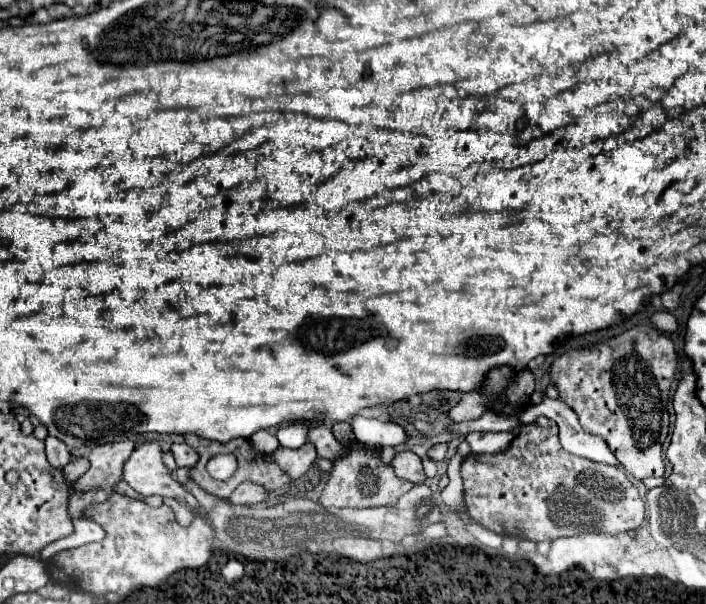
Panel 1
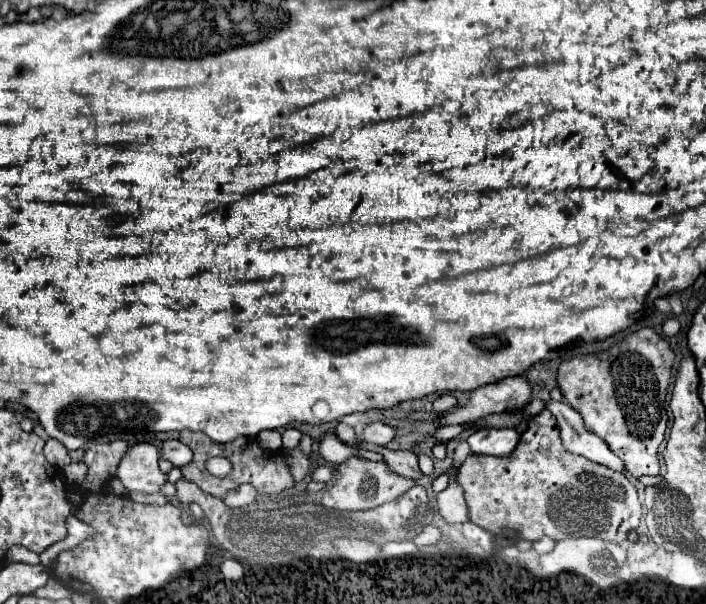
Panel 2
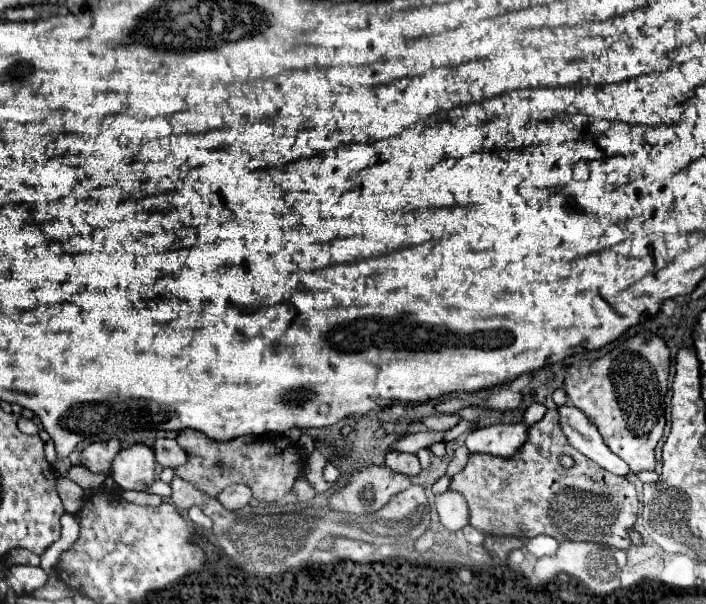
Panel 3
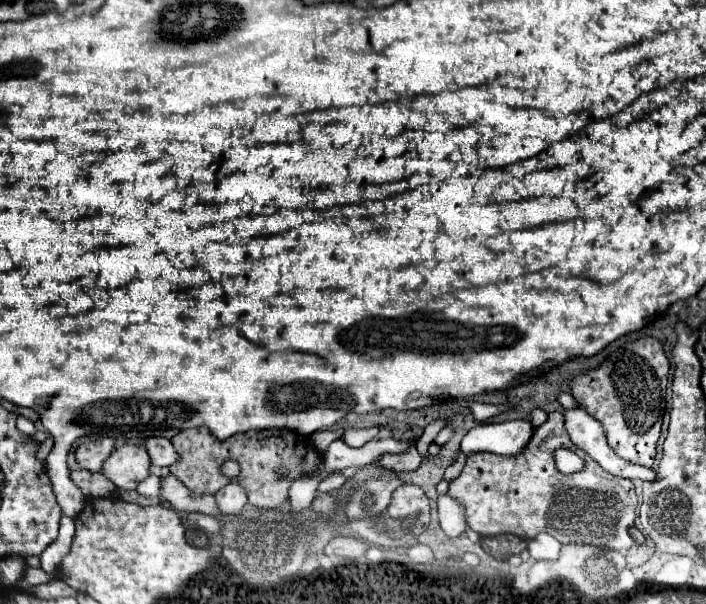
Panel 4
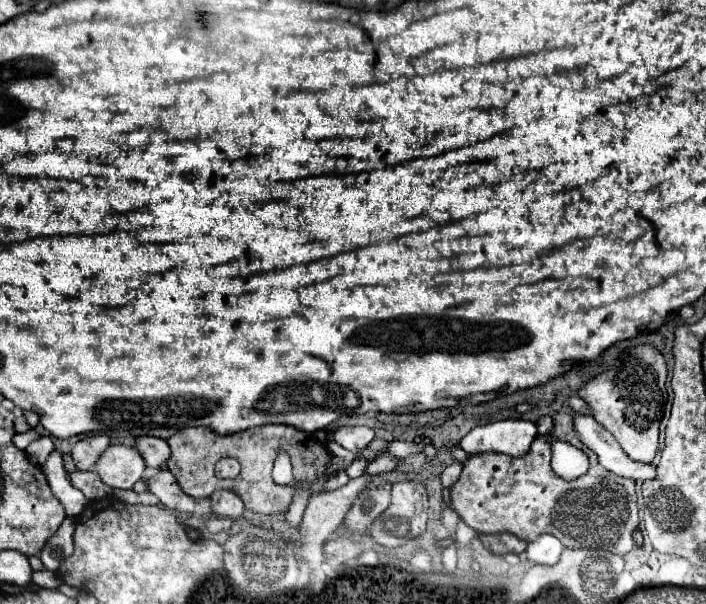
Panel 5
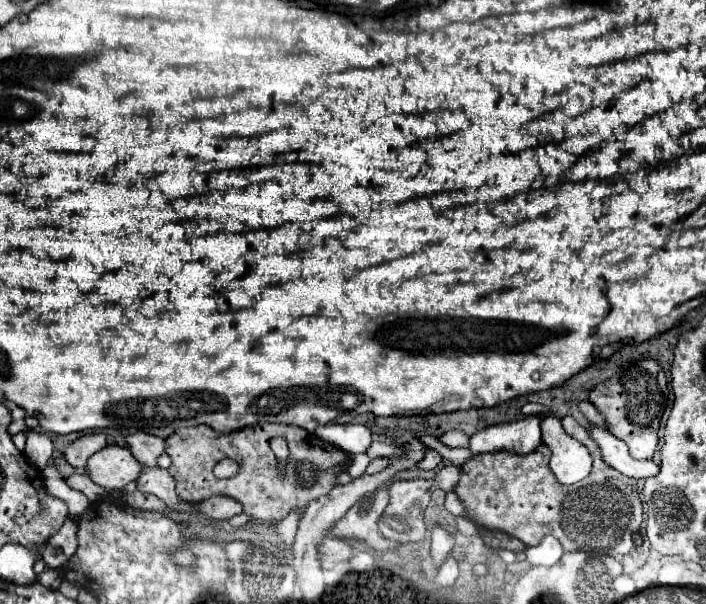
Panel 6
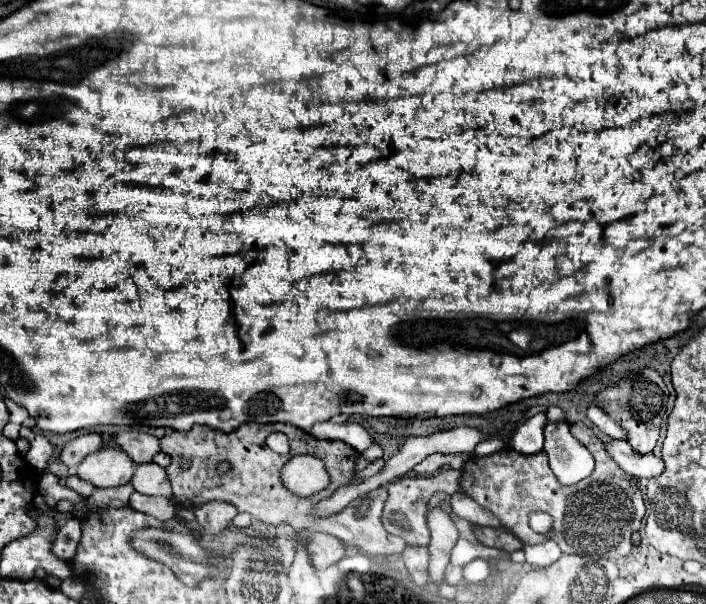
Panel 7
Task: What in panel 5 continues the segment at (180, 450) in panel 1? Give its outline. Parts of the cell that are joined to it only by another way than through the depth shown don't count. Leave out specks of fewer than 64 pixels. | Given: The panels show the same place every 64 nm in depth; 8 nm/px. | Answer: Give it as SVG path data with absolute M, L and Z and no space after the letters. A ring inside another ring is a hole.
M140 436L136 448L142 454L142 458L146 460L146 466L150 466L150 468L160 468L162 464L166 464L170 460L170 446L164 438Z

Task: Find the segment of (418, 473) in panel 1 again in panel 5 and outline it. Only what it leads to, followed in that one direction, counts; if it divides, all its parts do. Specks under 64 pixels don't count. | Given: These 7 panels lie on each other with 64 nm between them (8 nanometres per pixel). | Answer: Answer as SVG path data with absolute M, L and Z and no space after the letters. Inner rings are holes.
M382 454L376 456L370 464L368 464L368 474L380 474L380 472L390 472L398 468L398 460L392 454Z

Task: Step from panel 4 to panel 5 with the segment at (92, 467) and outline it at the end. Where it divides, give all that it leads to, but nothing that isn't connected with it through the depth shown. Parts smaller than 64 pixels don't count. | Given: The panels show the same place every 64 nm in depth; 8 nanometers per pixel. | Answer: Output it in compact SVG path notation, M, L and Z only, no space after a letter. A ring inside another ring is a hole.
M100 434L100 436L90 436L74 444L72 448L72 458L78 470L94 470L96 458L100 458L100 452L104 452L110 446L110 438Z

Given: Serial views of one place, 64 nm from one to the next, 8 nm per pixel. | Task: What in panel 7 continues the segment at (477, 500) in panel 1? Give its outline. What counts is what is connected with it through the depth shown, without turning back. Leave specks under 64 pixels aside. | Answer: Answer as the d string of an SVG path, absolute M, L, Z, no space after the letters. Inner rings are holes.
M570 422L568 426L572 436L584 444L596 460L596 468L588 480L574 486L562 486L552 474L544 452L524 456L514 450L502 450L492 456L474 456L464 464L460 484L462 494L470 496L484 510L494 514L500 524L524 544L540 544L544 538L552 538L566 554L620 558L632 550L630 536L640 528L644 518L644 498L638 480L616 466L616 462L606 454L604 442L592 428L582 422ZM532 512L546 512L552 516L554 522L548 534L536 534L528 526L528 516Z

